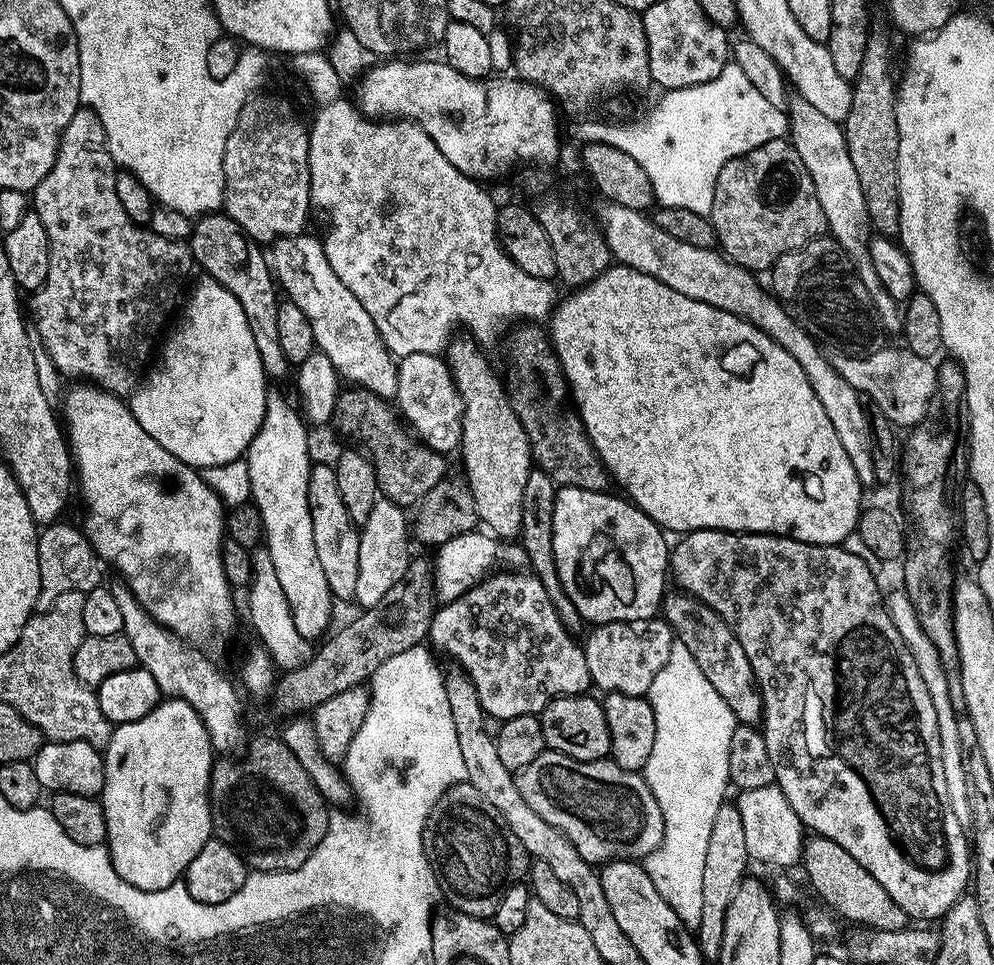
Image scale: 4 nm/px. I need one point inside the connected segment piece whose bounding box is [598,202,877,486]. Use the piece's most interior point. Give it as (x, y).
(703, 274)

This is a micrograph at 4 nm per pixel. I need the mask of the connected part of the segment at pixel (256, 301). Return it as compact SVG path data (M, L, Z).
M223 212L199 217L193 223L188 245L197 267L201 267L209 279L224 285L241 303L242 310L246 313L246 322L249 323L250 334L254 337L259 358L262 359L265 377L272 382L284 380L287 376L289 379L290 365L282 346L279 345L277 306L280 296L263 247Z

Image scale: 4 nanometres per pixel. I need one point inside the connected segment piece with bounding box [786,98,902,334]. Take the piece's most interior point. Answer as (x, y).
(820, 141)

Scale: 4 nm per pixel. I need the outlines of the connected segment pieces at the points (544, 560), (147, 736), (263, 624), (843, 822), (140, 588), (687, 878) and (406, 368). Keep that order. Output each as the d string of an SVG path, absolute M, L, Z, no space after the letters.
M533 467L532 472L526 478L526 491L522 494L522 526L518 542L526 550L528 555L528 568L533 576L536 576L542 586L546 586L546 594L550 594L550 602L554 602L554 610L558 618L564 623L567 632L580 634L585 631L586 622L574 610L574 602L566 594L562 582L558 578L558 566L554 562L554 502L558 486L542 469Z
M164 698L161 699L154 710L150 710L150 714L146 714L146 718L138 718L138 722L115 725L108 747L103 749L102 755L104 758L102 803L106 814L106 834L108 835L106 847L108 857L112 859L114 870L123 880L130 882L130 886L138 886L138 890L153 892L154 890L168 888L183 877L184 872L190 866L190 862L194 862L194 857L198 855L198 850L202 850L202 846L206 846L206 842L213 839L214 836L212 831L212 803L208 801L208 787L212 781L214 749L206 726L202 722L202 718L194 710L194 706L190 706L184 700Z
M261 546L252 552L254 575L248 595L248 616L252 619L252 628L261 636L262 646L272 655L272 663L277 669L287 670L302 666L314 652L309 637L298 634L294 626L292 611L282 589L278 586L278 578L274 574L274 562L270 562L267 547Z
M703 528L681 535L677 540L680 541L670 552L671 579L676 579L675 587L679 591L688 593L716 611L742 644L760 689L762 731L766 738L766 751L774 765L775 785L782 790L782 794L786 794L786 802L794 806L794 814L798 814L809 833L838 842L842 850L858 858L858 862L862 862L862 866L866 866L866 870L882 882L882 890L886 890L886 894L890 894L890 898L894 898L894 902L898 902L898 906L902 906L904 913L913 921L939 921L950 906L965 895L967 888L964 887L967 884L969 887L974 872L970 840L962 826L958 826L958 818L954 818L950 802L946 799L946 778L942 771L942 746L938 746L938 718L934 714L934 702L930 702L930 694L926 694L926 682L922 682L922 674L918 674L918 666L914 666L914 658L910 650L906 650L902 634L898 634L894 622L890 622L882 592L880 596L876 576L872 573L873 565L859 551L851 552L848 546L810 544L792 536L768 536L765 532L723 532L717 528Z
M80 382L69 387L62 397L62 424L66 429L66 439L70 445L70 456L74 461L74 472L78 477L78 492L84 495L84 504L88 507L88 513L84 516L82 531L87 536L96 555L100 557L105 565L113 564L120 571L119 579L128 585L128 589L136 595L137 602L153 616L156 622L163 628L169 628L175 636L181 640L187 640L189 644L201 649L220 648L232 636L236 628L236 604L232 601L234 589L228 583L226 570L222 570L221 548L226 539L226 505L220 496L204 481L201 473L192 468L186 462L174 458L134 418L131 407L121 397L115 396L113 392L105 392L103 388L96 387L91 382Z
M676 642L666 664L651 682L646 698L654 710L656 733L650 762L642 773L650 786L664 819L662 842L642 863L658 894L670 902L674 914L690 930L696 930L702 917L702 870L706 846L718 808L726 803L730 789L730 737L737 726L735 714L721 694L702 674L701 667L686 646Z
M410 354L399 357L396 373L398 374L398 386L394 400L407 425L428 448L434 449L440 455L444 456L450 451L452 453L457 451L461 440L461 396L454 386L451 369L447 363L434 354Z

